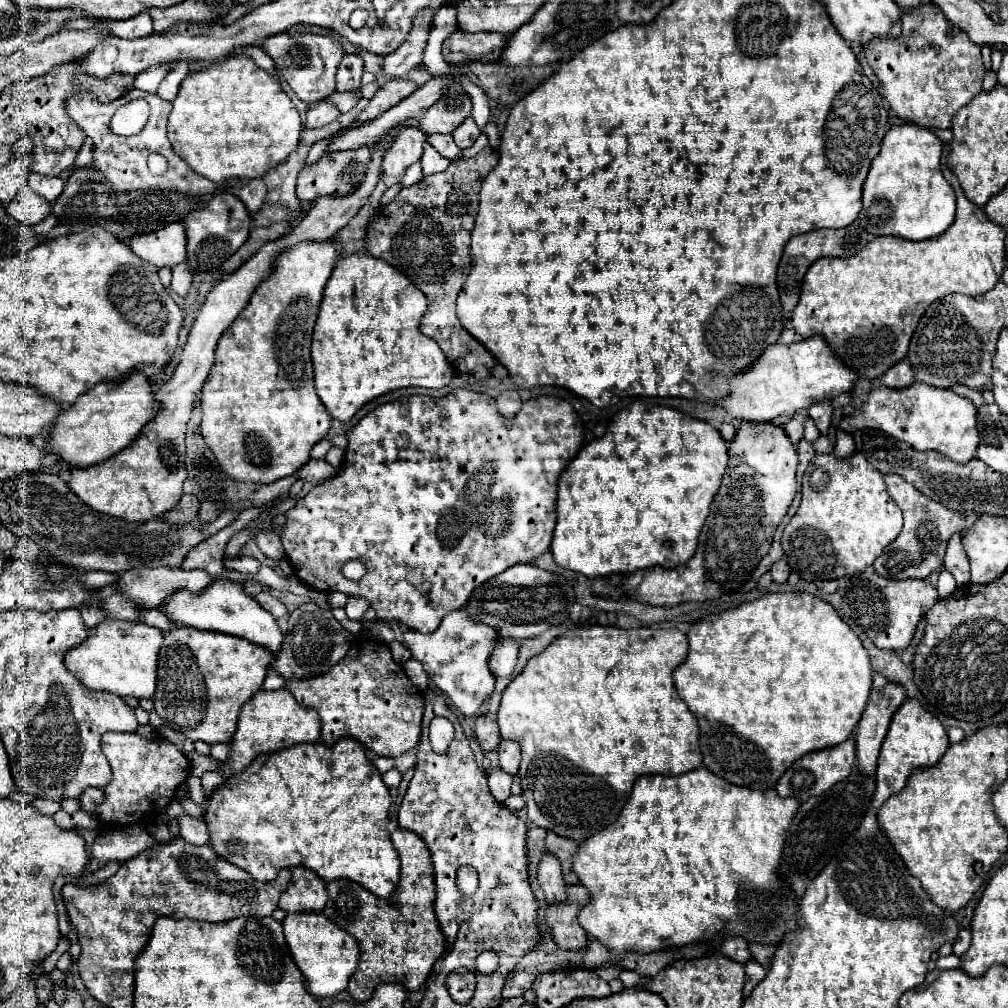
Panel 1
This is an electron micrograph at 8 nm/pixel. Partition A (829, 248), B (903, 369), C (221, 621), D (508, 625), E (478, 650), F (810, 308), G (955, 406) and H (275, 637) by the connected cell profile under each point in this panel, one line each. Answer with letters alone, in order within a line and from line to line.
A
B
C H
D
E
F
G

